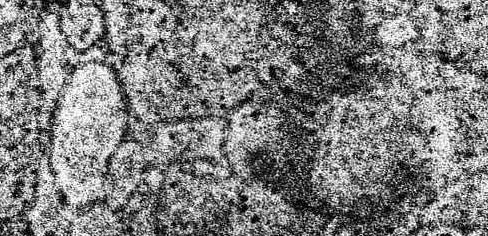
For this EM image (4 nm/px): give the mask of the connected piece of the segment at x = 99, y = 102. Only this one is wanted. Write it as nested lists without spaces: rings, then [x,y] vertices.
[[[87,61],[68,72],[65,87],[58,98],[54,111],[53,125],[48,136],[50,161],[47,167],[53,171],[54,179],[59,185],[66,204],[73,209],[87,209],[98,206],[103,199],[104,180],[108,164],[116,153],[118,146],[128,140],[129,125],[133,118],[128,109],[126,97],[114,69],[107,61]]]

